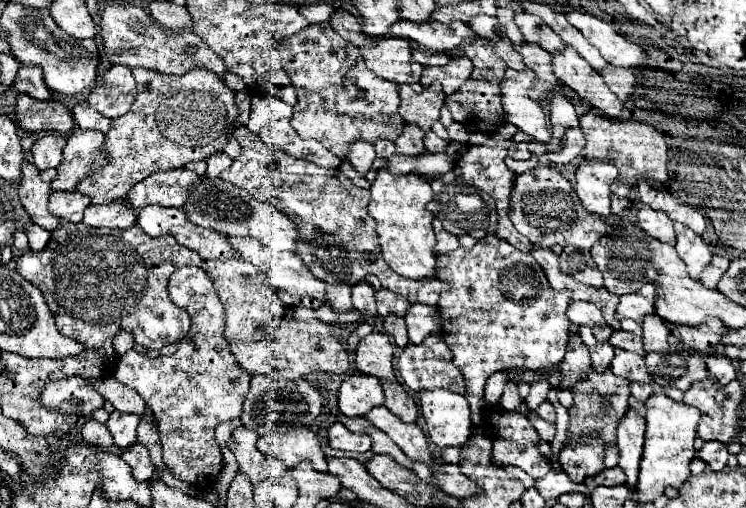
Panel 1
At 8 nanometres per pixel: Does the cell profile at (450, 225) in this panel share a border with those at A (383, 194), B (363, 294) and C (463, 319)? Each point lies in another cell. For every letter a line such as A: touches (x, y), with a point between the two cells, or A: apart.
A: touches (430, 200)
B: apart
C: touches (486, 234)

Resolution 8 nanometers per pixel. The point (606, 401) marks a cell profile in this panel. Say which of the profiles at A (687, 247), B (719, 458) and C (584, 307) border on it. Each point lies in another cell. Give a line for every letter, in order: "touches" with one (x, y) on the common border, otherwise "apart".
A: apart
B: apart
C: apart

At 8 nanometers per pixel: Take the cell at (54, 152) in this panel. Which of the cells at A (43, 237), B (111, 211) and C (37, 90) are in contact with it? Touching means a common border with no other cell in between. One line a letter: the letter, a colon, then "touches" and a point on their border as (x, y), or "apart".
A: apart
B: apart
C: apart

